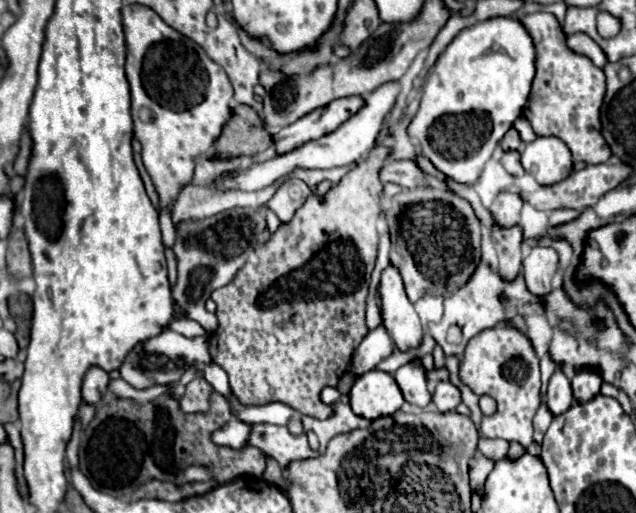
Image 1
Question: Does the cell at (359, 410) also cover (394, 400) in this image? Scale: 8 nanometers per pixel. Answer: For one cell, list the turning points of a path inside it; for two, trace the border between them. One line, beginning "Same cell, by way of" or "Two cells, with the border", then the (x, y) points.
Same cell, by way of (361, 400)

